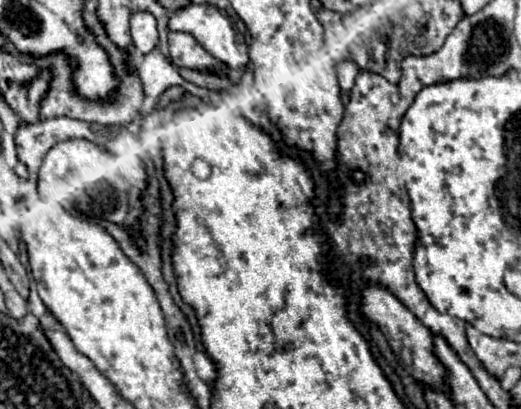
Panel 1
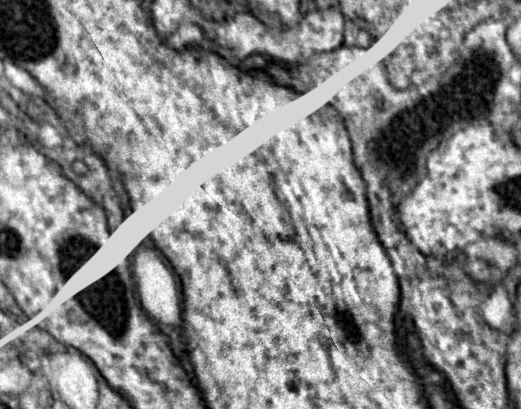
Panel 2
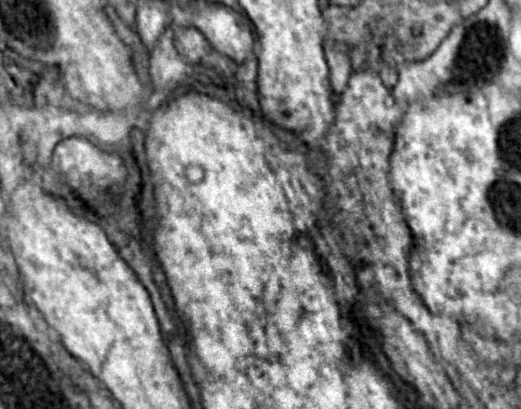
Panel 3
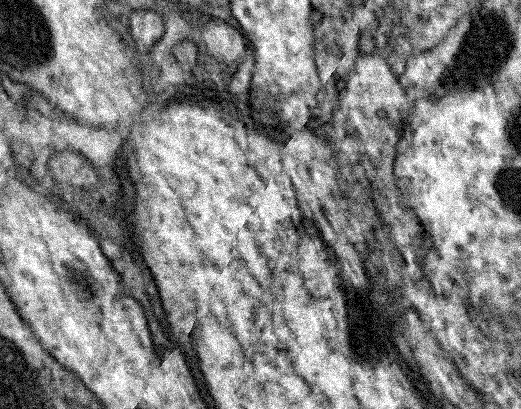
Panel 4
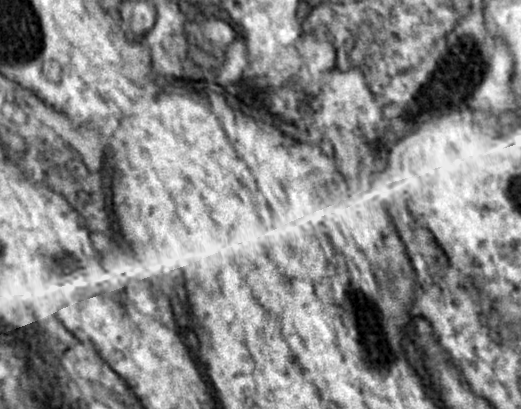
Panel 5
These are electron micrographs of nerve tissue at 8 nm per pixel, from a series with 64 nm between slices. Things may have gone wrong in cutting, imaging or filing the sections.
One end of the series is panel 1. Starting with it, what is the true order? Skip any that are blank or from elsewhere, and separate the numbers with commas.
1, 3, 4, 5, 2

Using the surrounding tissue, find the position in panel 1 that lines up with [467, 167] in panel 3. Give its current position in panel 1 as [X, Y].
[473, 164]

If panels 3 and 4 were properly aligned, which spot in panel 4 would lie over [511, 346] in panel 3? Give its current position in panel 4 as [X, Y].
[518, 333]

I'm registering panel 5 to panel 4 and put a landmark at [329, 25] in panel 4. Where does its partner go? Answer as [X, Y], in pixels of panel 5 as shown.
[319, 17]

